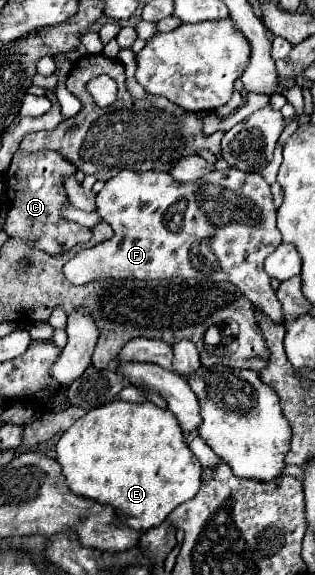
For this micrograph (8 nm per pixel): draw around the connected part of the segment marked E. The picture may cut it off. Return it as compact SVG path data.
M115 400L101 408L93 408L59 438L55 450L67 486L75 494L113 506L115 514L139 532L159 526L179 504L195 498L201 482L201 464L183 442L177 418L169 410L157 408L153 402L131 404Z

